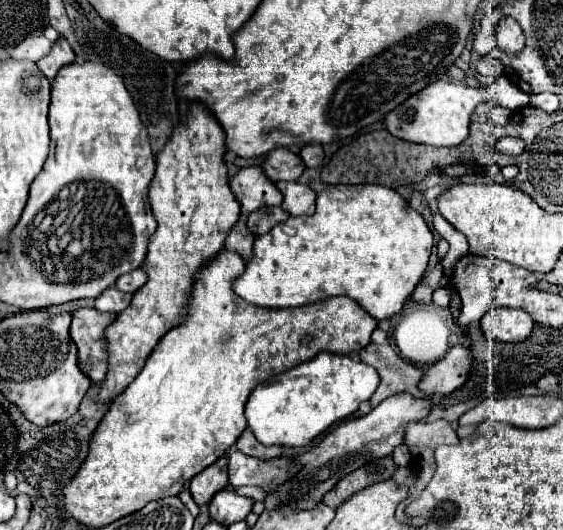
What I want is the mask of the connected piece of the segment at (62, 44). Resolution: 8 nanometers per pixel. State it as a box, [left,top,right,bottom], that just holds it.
[36,36,74,80]

